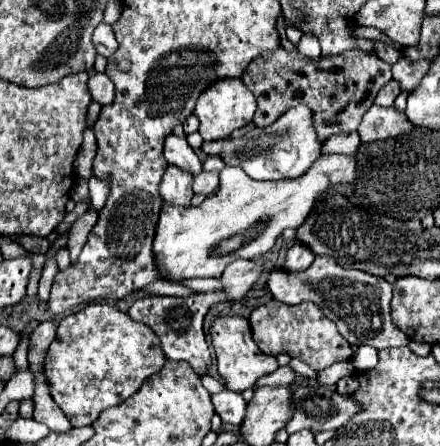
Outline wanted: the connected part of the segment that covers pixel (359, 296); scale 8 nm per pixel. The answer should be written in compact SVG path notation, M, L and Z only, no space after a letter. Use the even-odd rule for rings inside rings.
M315 258L305 274L283 274L283 270L269 272L269 290L275 300L285 304L313 302L327 318L331 318L341 336L351 342L351 346L373 346L377 350L407 346L409 338L391 320L391 284L385 278L371 276L359 270L345 270L331 258Z

